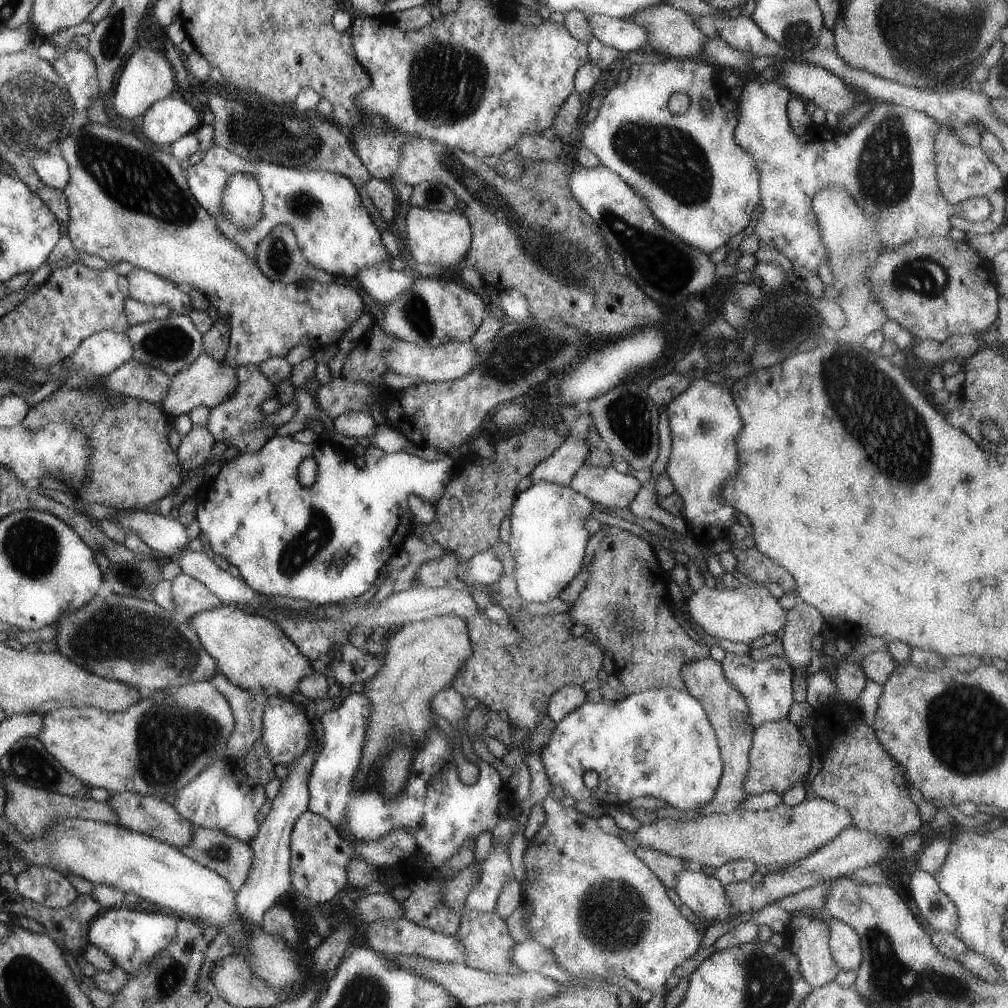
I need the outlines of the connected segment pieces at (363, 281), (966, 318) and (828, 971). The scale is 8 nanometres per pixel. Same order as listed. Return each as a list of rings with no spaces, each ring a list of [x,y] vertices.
[[[391,260],[376,266],[364,267],[356,276],[363,295],[379,304],[393,301],[401,293],[407,292],[415,283],[412,274],[405,269],[392,270]]]
[[[916,237],[910,242],[887,246],[880,256],[875,261],[874,265],[871,265],[867,269],[867,281],[871,284],[870,288],[875,296],[875,301],[884,309],[886,316],[890,320],[895,320],[905,328],[910,331],[917,339],[932,339],[938,342],[944,342],[949,336],[956,335],[982,335],[986,332],[992,332],[998,321],[998,299],[1000,298],[1000,293],[997,289],[996,277],[993,275],[994,270],[989,265],[989,260],[983,259],[979,252],[976,252],[967,241],[953,241],[948,237]]]
[[[797,913],[791,916],[786,933],[787,947],[799,960],[800,974],[812,989],[834,980],[841,969],[834,960],[829,947],[830,933],[829,924],[824,919],[815,917],[812,913]]]

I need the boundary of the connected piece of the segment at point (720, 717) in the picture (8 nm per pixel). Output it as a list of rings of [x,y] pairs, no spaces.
[[[710,656],[686,663],[682,667],[681,675],[686,690],[702,705],[711,727],[716,733],[723,762],[723,775],[712,800],[706,803],[702,809],[690,812],[673,807],[668,808],[668,812],[675,819],[682,820],[693,819],[708,813],[732,812],[734,809],[738,809],[741,802],[748,796],[743,787],[743,780],[746,778],[749,767],[749,750],[755,728],[750,724],[750,712],[746,699],[727,681],[721,662],[715,661]]]

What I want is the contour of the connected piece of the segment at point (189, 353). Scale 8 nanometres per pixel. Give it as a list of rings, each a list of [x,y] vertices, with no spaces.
[[[170,313],[166,318],[152,319],[131,326],[126,335],[133,346],[134,360],[157,368],[170,376],[188,368],[203,353],[203,334],[196,329],[188,315]]]

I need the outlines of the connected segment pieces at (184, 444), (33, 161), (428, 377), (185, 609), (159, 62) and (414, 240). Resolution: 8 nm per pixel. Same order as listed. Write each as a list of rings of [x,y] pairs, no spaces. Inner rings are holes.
[[[192,427],[190,432],[179,439],[176,454],[184,470],[198,469],[212,454],[215,438],[206,427]]]
[[[55,149],[44,151],[29,159],[32,168],[44,185],[63,190],[70,180],[70,169],[66,160]]]
[[[399,340],[383,357],[395,373],[422,378],[426,382],[451,381],[466,376],[478,364],[478,347],[472,343],[444,342],[438,346],[419,345]]]
[[[184,572],[171,580],[171,593],[176,612],[180,612],[186,619],[190,619],[197,612],[218,608],[223,604],[204,583],[198,582]]]
[[[136,48],[126,57],[121,67],[120,78],[114,90],[114,110],[131,120],[140,117],[157,101],[170,96],[176,90],[177,80],[173,68],[162,52]]]
[[[410,207],[406,212],[406,238],[410,252],[418,264],[440,264],[440,268],[456,268],[467,258],[471,246],[471,228],[468,219],[455,211],[431,211],[428,208]]]

